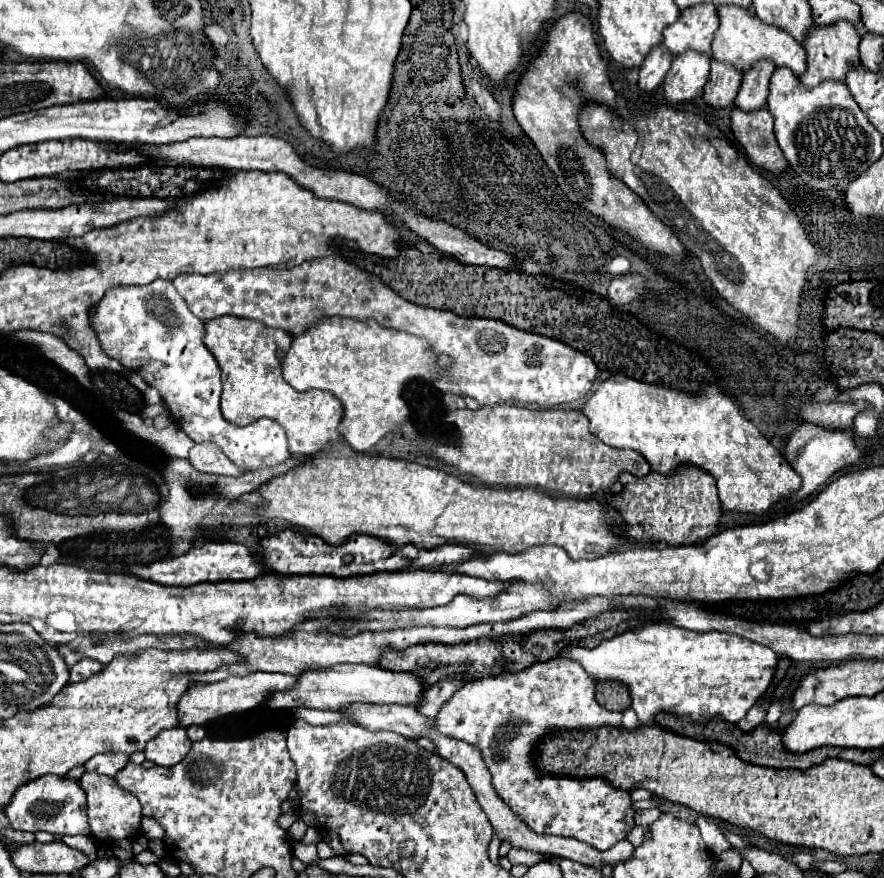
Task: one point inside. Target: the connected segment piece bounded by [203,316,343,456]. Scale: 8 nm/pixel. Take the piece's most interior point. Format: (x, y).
(253, 387)

